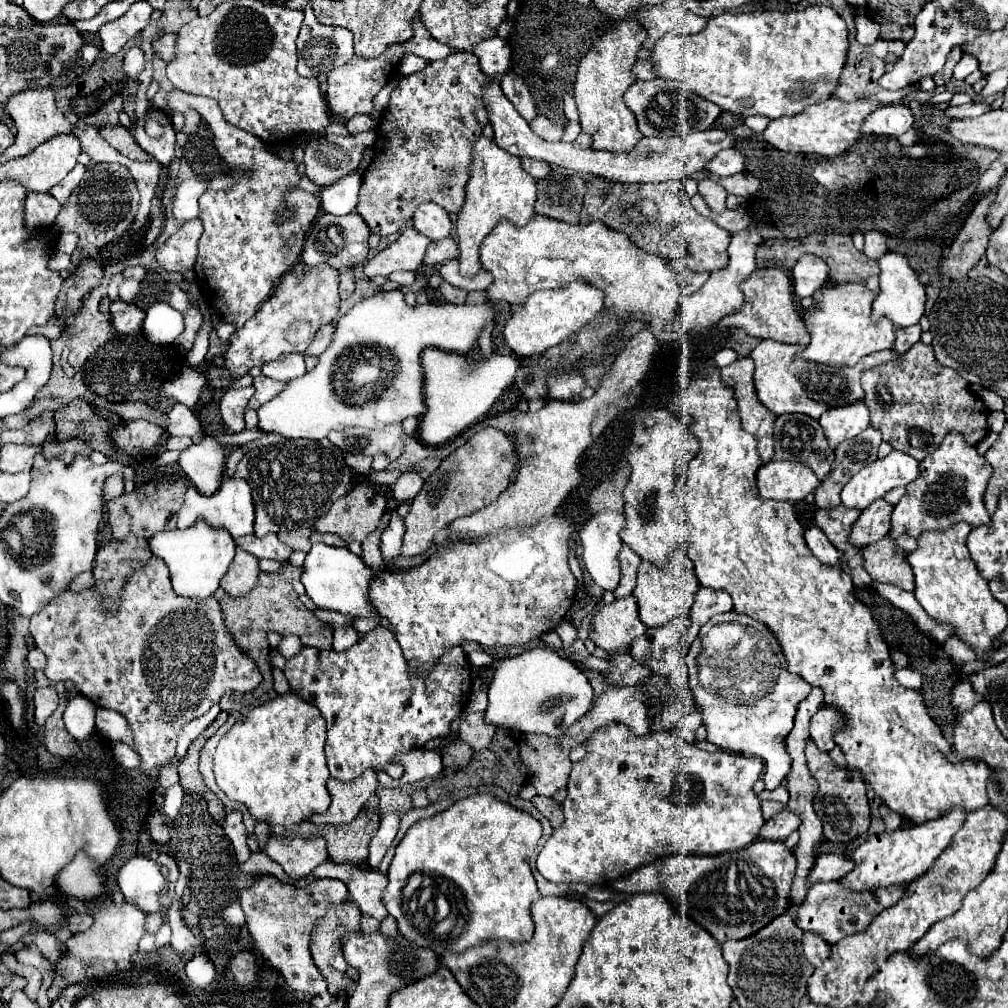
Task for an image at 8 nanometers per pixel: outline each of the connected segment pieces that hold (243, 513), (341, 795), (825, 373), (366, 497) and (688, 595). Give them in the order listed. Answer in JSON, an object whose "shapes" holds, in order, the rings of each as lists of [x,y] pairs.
{"shapes":[[[[242,480],[242,486],[220,486],[220,490],[212,496],[200,494],[194,486],[188,486],[186,500],[178,512],[178,528],[190,528],[196,524],[196,520],[204,520],[212,528],[224,528],[232,534],[232,538],[240,538],[246,534],[252,534],[254,526],[254,502],[250,494],[250,486],[246,480]]],[[[366,770],[354,780],[340,782],[330,778],[328,780],[328,792],[332,796],[332,804],[326,812],[314,814],[310,822],[322,826],[322,824],[348,824],[352,822],[358,812],[364,808],[368,798],[376,792],[378,780],[374,770]]],[[[762,340],[750,354],[750,358],[756,364],[754,384],[756,384],[758,398],[776,416],[780,416],[784,412],[800,412],[800,414],[806,414],[806,416],[818,420],[830,408],[860,402],[864,398],[864,390],[860,386],[860,374],[868,368],[890,362],[896,356],[900,358],[900,354],[896,354],[894,350],[882,350],[882,352],[874,352],[870,356],[864,356],[854,366],[840,366],[838,368],[838,366],[802,360],[802,358],[798,358],[798,352],[802,352],[802,350],[804,350],[804,346]]],[[[360,484],[344,498],[338,498],[330,512],[316,520],[314,530],[322,534],[336,534],[342,540],[354,538],[364,542],[376,530],[382,514],[386,512],[384,494],[374,492],[370,484]]],[[[682,550],[682,556],[672,554],[666,568],[656,568],[652,562],[642,560],[634,594],[636,594],[636,600],[638,600],[640,618],[648,628],[660,626],[660,624],[664,624],[664,622],[668,622],[676,616],[682,616],[682,632],[688,630],[691,624],[690,610],[692,610],[692,604],[694,604],[694,596],[700,588],[700,584],[696,582],[696,578],[692,574],[694,574],[692,562],[684,554],[684,550]]]]}

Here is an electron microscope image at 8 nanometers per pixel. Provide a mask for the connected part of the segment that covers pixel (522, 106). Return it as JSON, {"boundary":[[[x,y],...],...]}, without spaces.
{"boundary":[[[508,72],[500,80],[500,88],[502,88],[504,96],[510,98],[510,102],[514,104],[524,120],[532,122],[536,116],[536,104],[534,104],[534,98],[532,98],[528,87],[522,82],[522,78],[513,72]]]}

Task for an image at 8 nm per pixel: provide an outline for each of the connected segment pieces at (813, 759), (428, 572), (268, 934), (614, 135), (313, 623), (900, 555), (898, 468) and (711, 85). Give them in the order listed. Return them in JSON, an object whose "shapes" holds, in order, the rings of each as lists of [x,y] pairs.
{"shapes":[[[[808,740],[806,746],[806,758],[808,758],[808,768],[812,772],[812,776],[818,782],[818,794],[816,794],[816,814],[822,820],[824,826],[824,836],[830,842],[836,844],[846,844],[852,842],[856,836],[864,834],[870,826],[870,806],[868,806],[868,798],[866,798],[866,786],[864,780],[860,776],[858,770],[850,770],[846,768],[840,770],[832,758],[826,752],[816,750],[816,746],[812,746],[812,742]]],[[[552,516],[548,522],[540,522],[528,530],[502,530],[500,534],[488,534],[488,538],[480,538],[480,542],[468,546],[456,548],[456,542],[452,542],[432,554],[422,566],[408,572],[376,572],[370,586],[370,598],[378,614],[388,620],[396,634],[412,674],[428,674],[444,650],[460,646],[462,642],[478,642],[486,648],[524,646],[544,632],[554,630],[570,610],[578,586],[568,566],[568,540],[572,532],[572,522]]],[[[262,876],[254,886],[240,892],[246,926],[262,956],[280,970],[290,990],[310,996],[326,992],[326,982],[310,956],[310,934],[314,930],[314,922],[326,914],[328,906],[342,904],[346,900],[348,888],[340,880],[314,880],[304,888],[296,888],[280,882],[276,876]]],[[[630,14],[616,28],[604,34],[588,52],[588,56],[582,58],[578,64],[578,74],[574,82],[574,100],[580,112],[582,132],[592,136],[590,144],[592,150],[630,152],[642,140],[642,134],[636,126],[636,118],[632,110],[626,106],[622,96],[630,88],[630,84],[636,82],[632,66],[638,60],[638,52],[644,40],[646,32],[636,22],[634,14]]],[[[286,564],[284,570],[276,576],[270,576],[270,574],[260,574],[258,578],[258,586],[256,590],[252,590],[252,594],[244,596],[244,598],[232,598],[232,596],[226,596],[224,600],[220,600],[220,608],[222,608],[222,618],[224,618],[224,624],[228,628],[228,634],[234,638],[236,646],[248,654],[254,662],[258,662],[258,668],[264,676],[262,684],[250,694],[250,700],[256,700],[260,698],[262,694],[268,694],[272,690],[272,672],[270,672],[270,664],[268,664],[268,640],[266,640],[266,634],[270,630],[274,632],[285,632],[287,635],[296,635],[300,638],[300,642],[304,646],[314,646],[314,648],[328,648],[332,646],[332,630],[324,628],[324,622],[320,622],[314,612],[310,612],[300,600],[298,600],[298,594],[294,592],[292,588],[292,580],[298,578],[302,574],[302,568],[300,566],[290,566]]],[[[890,536],[862,548],[864,570],[874,582],[894,584],[902,590],[914,590],[914,574],[906,560],[906,554]]],[[[892,450],[886,458],[862,468],[842,490],[842,504],[864,510],[896,486],[908,486],[918,476],[918,462],[912,456]]],[[[808,6],[806,10],[790,10],[790,12],[752,12],[752,14],[720,14],[716,18],[710,18],[706,28],[698,34],[688,34],[688,36],[680,36],[680,34],[664,34],[654,50],[652,50],[652,68],[656,72],[654,78],[664,78],[667,82],[666,88],[674,88],[674,90],[692,90],[696,94],[700,94],[702,98],[714,102],[716,106],[720,106],[722,110],[728,110],[732,114],[742,114],[742,116],[766,116],[770,120],[782,118],[782,116],[792,116],[792,114],[800,114],[806,106],[816,104],[816,102],[824,102],[834,94],[834,88],[838,86],[838,76],[846,64],[846,52],[848,52],[848,28],[846,22],[838,16],[836,10],[828,8],[828,6]]]]}

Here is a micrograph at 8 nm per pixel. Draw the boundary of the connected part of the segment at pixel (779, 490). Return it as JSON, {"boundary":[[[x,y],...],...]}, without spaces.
{"boundary":[[[766,462],[758,474],[756,484],[762,498],[784,500],[796,504],[814,492],[820,484],[816,474],[804,462]]]}

